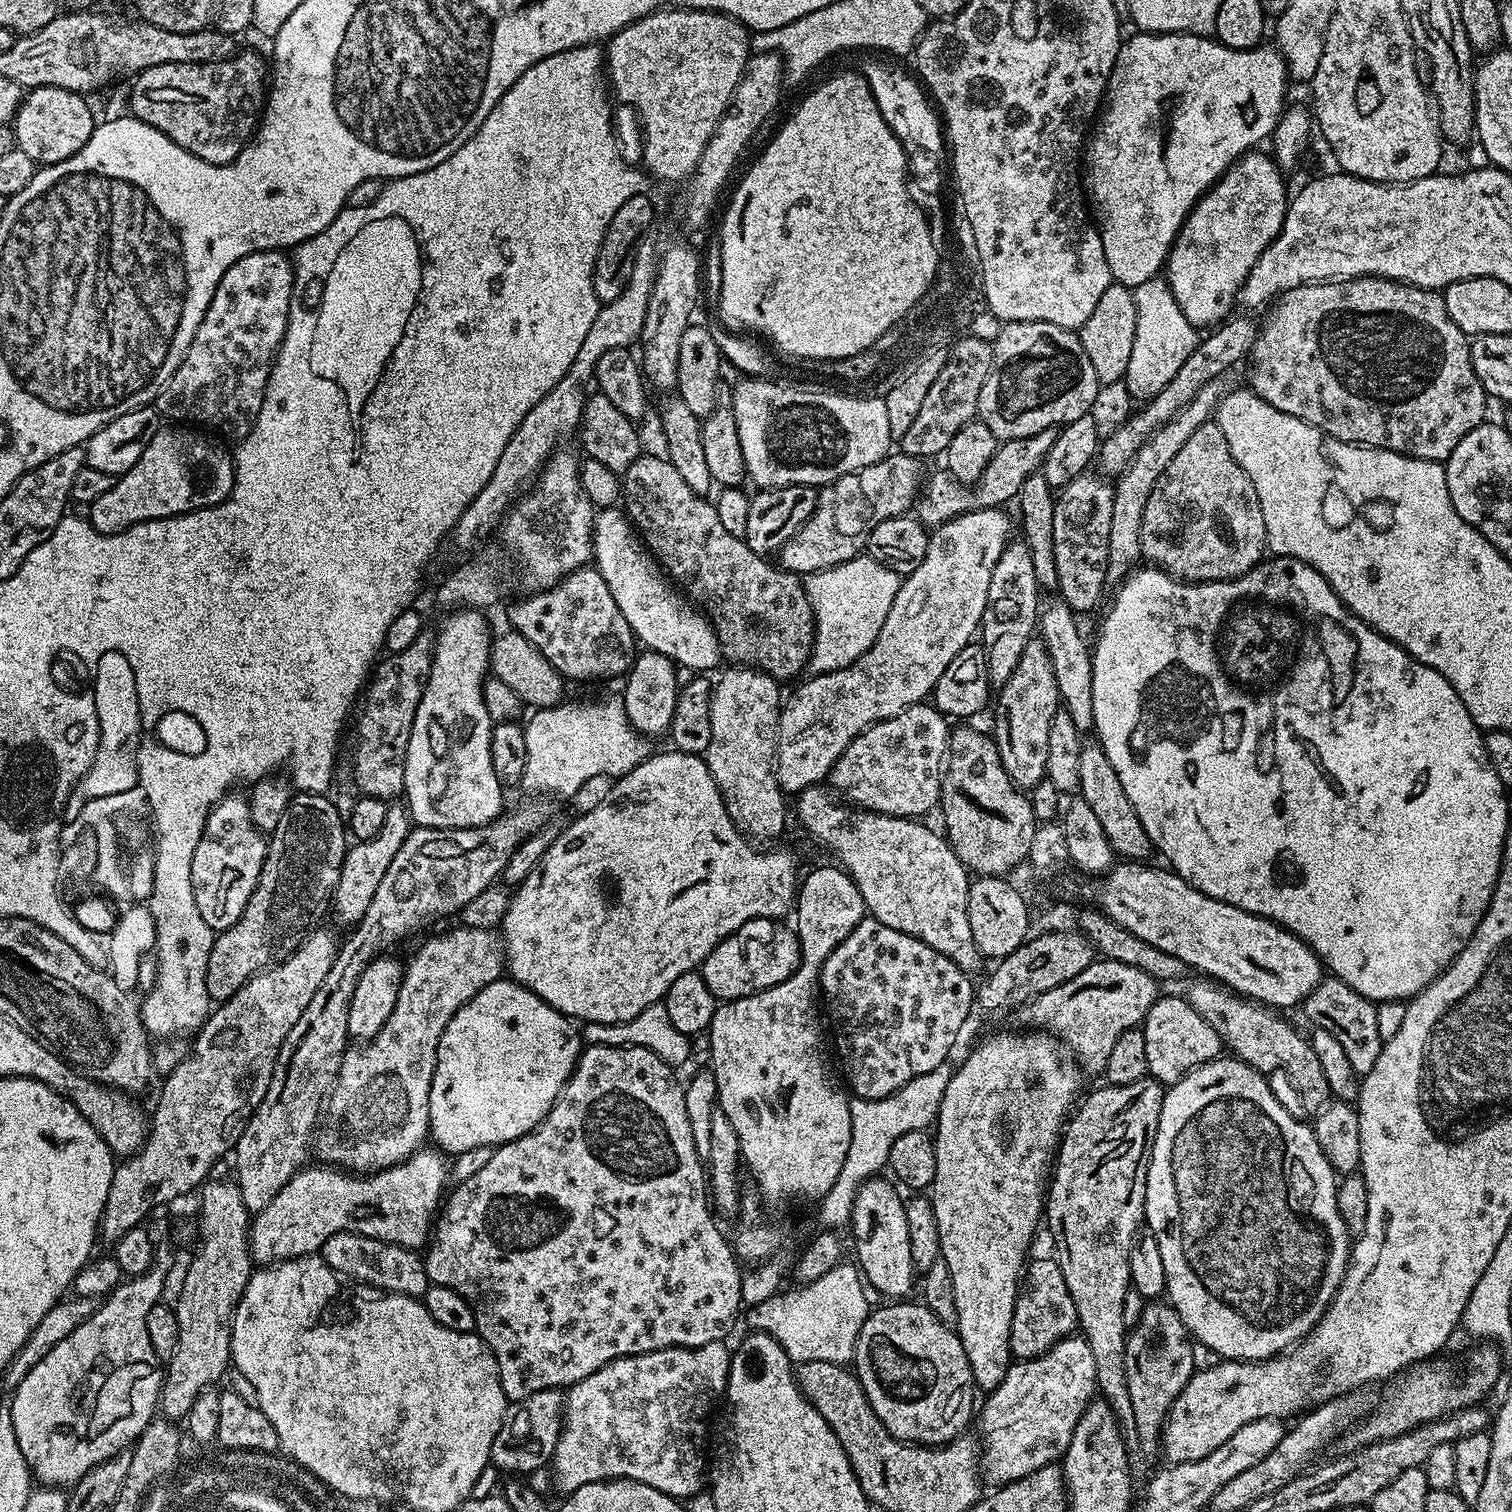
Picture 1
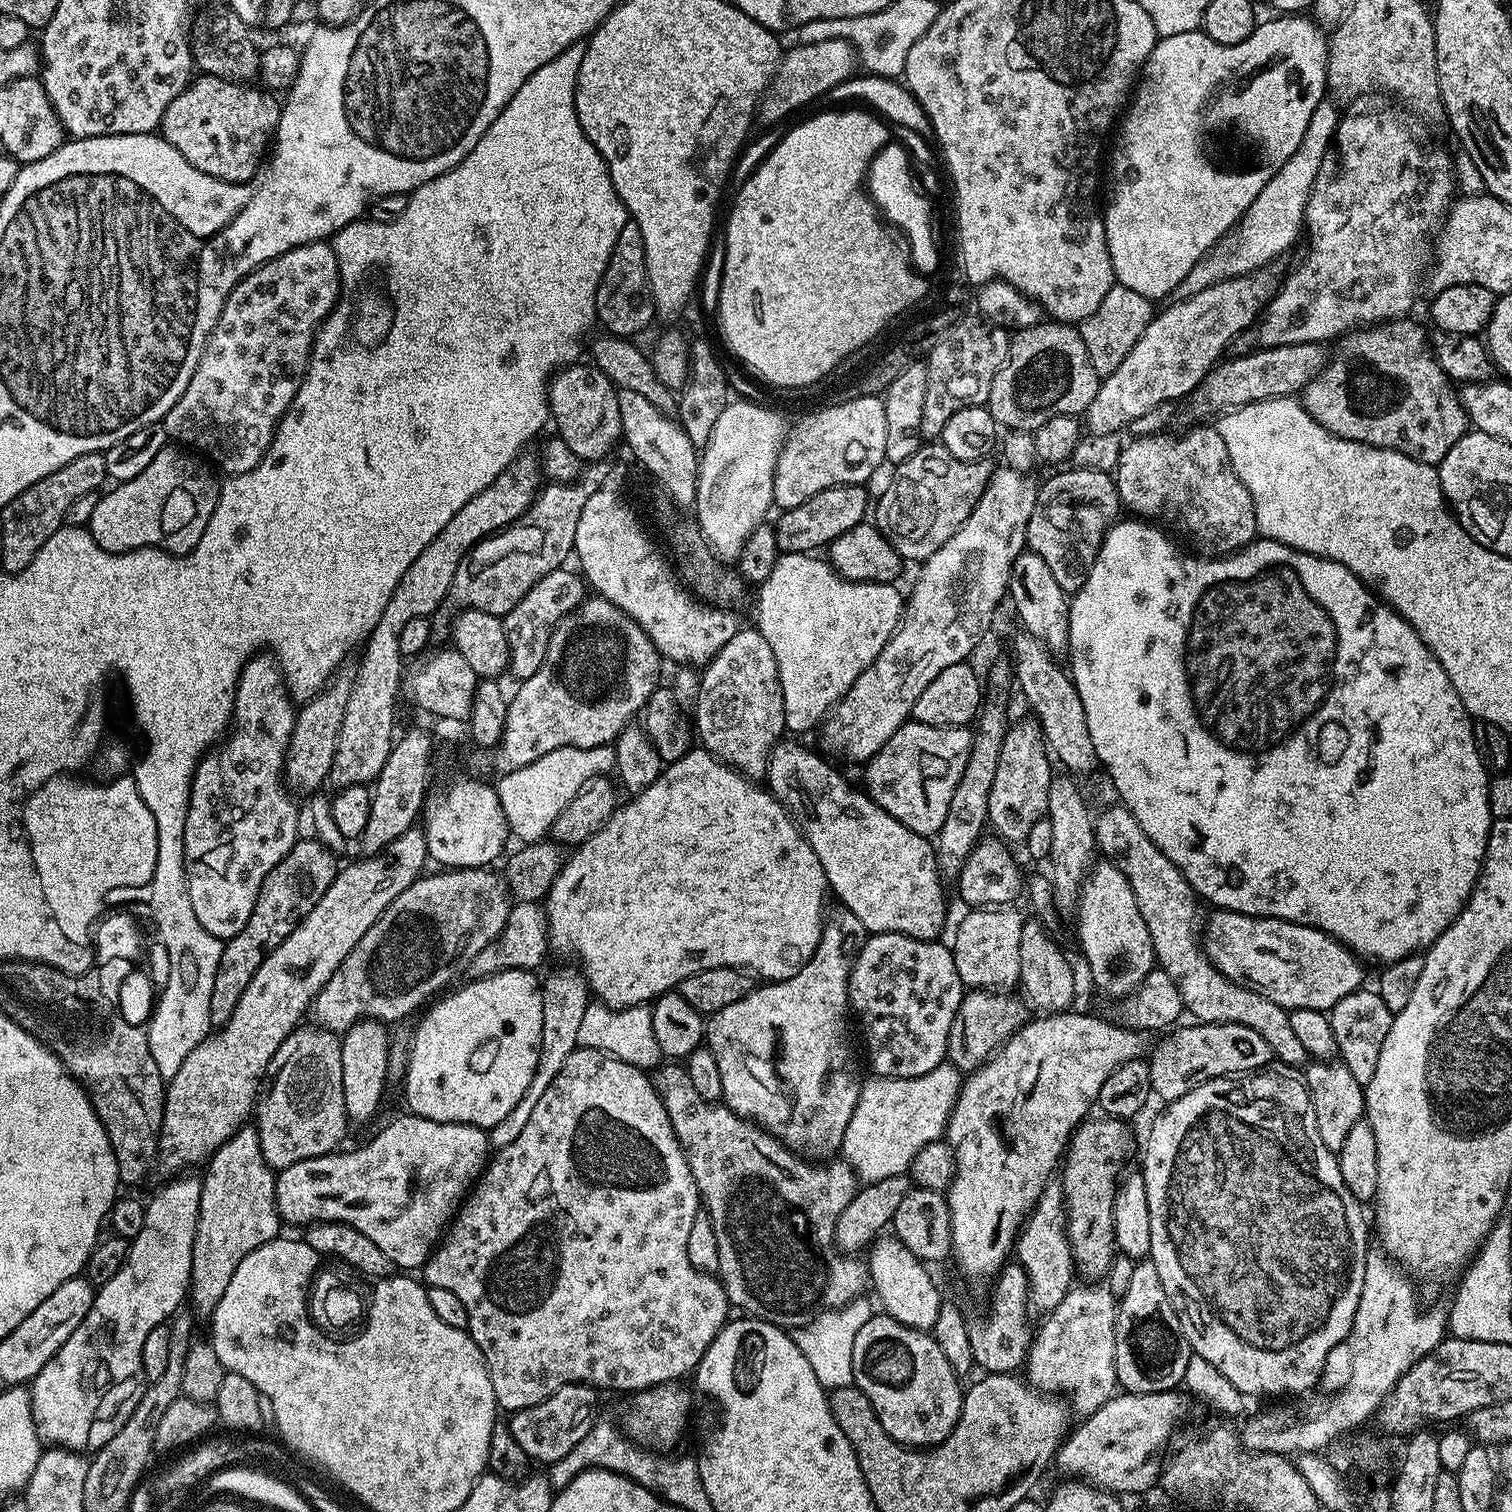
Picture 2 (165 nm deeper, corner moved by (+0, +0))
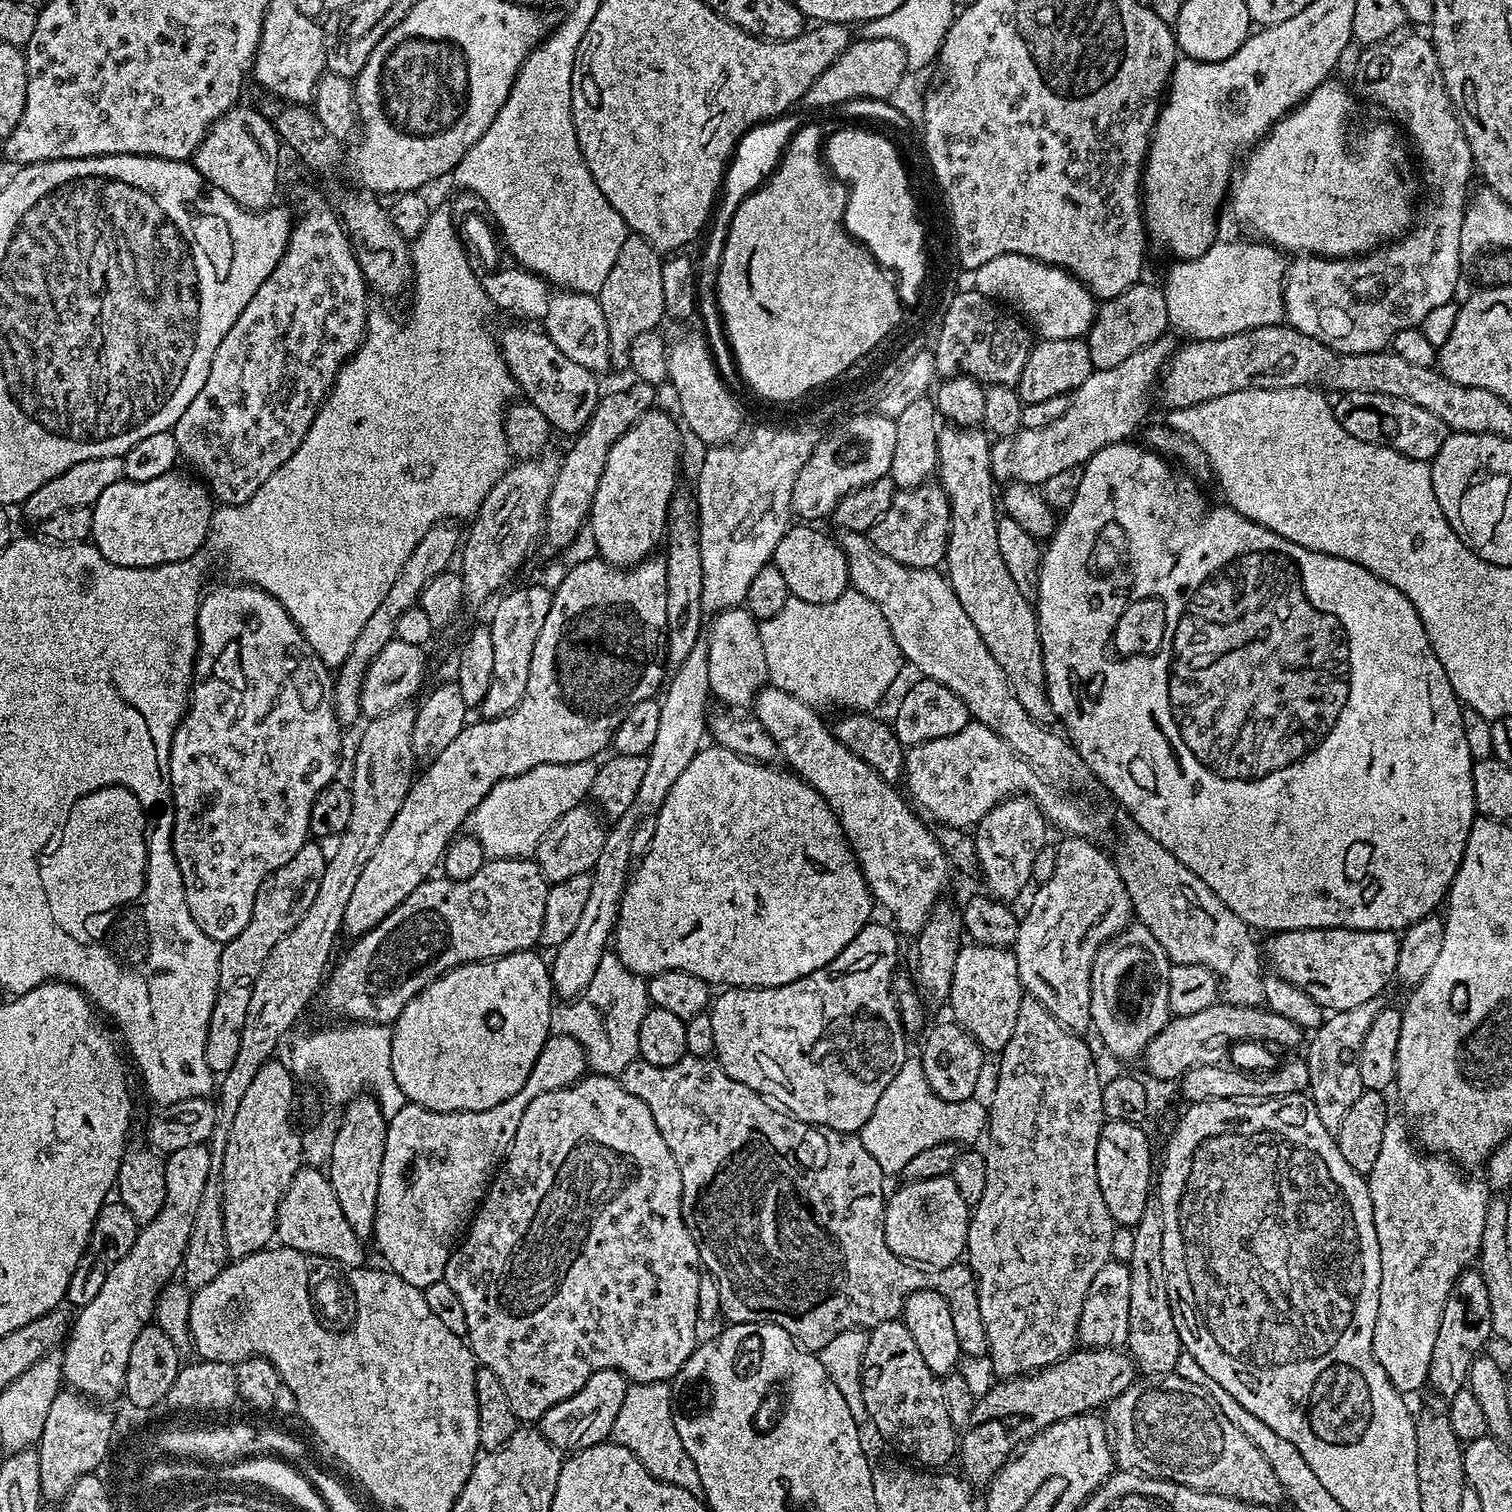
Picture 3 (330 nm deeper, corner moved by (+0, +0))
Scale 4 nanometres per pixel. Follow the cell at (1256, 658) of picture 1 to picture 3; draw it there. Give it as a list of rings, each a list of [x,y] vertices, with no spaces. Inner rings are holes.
[[[1121,442],[1111,444],[1098,450],[1083,465],[1081,481],[1078,483],[1077,496],[1057,523],[1056,531],[1052,533],[1042,552],[1040,562],[1040,582],[1036,587],[1036,620],[1040,624],[1040,641],[1044,651],[1044,669],[1048,683],[1048,697],[1052,703],[1052,715],[1064,723],[1063,731],[1067,739],[1076,745],[1078,754],[1086,762],[1097,781],[1108,787],[1108,792],[1125,808],[1127,815],[1154,842],[1161,844],[1182,866],[1186,866],[1242,918],[1253,930],[1261,928],[1264,934],[1302,930],[1303,928],[1353,928],[1377,932],[1386,930],[1397,934],[1404,931],[1418,918],[1426,918],[1437,911],[1436,908],[1445,903],[1448,891],[1452,885],[1454,874],[1462,862],[1462,854],[1466,850],[1466,842],[1470,838],[1470,826],[1478,818],[1474,802],[1474,782],[1472,781],[1473,759],[1470,749],[1466,747],[1466,734],[1462,731],[1462,705],[1456,699],[1450,686],[1450,678],[1446,678],[1446,670],[1442,670],[1442,662],[1438,662],[1438,654],[1434,654],[1430,638],[1422,626],[1422,618],[1414,610],[1410,598],[1399,592],[1390,582],[1382,582],[1370,570],[1358,566],[1354,562],[1346,562],[1342,558],[1327,556],[1314,550],[1306,550],[1262,525],[1256,524],[1250,518],[1238,514],[1233,508],[1221,506],[1211,508],[1206,497],[1200,493],[1200,488],[1191,475],[1179,476],[1177,469],[1159,452],[1145,448],[1139,443]]]

